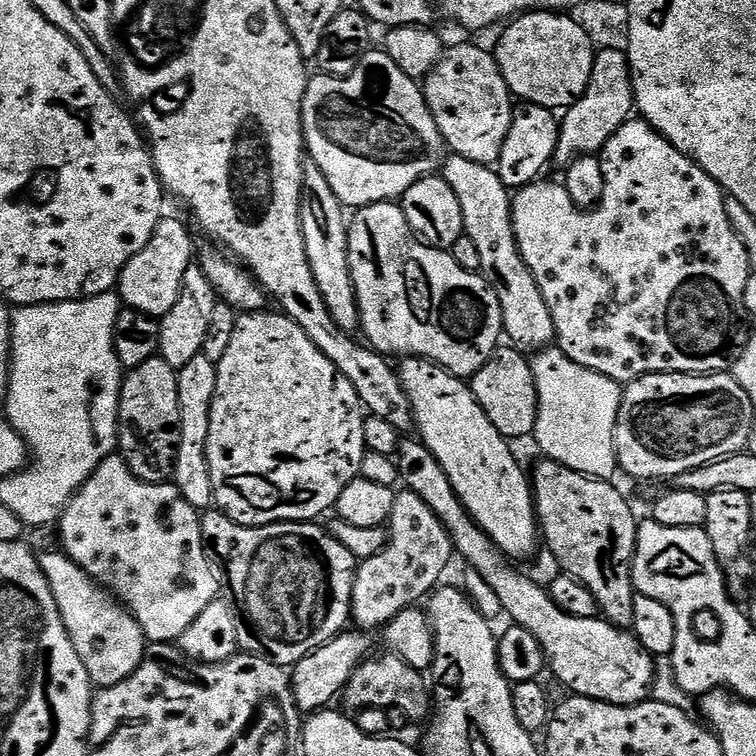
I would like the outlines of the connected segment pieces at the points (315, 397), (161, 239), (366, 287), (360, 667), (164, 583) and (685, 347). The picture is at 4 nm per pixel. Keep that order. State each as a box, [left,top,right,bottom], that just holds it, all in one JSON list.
[[206,310,366,526],[118,219,194,318],[348,200,504,378],[342,654,434,722],[58,454,222,644],[512,118,754,386]]

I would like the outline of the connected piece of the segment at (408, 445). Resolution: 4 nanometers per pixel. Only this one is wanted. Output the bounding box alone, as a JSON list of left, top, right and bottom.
[398,438,656,704]

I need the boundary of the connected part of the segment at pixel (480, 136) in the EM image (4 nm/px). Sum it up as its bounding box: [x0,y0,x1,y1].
[422,44,514,166]

